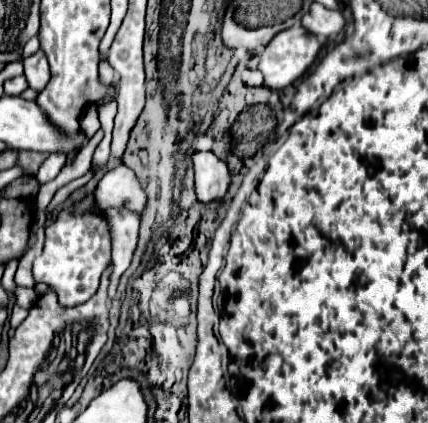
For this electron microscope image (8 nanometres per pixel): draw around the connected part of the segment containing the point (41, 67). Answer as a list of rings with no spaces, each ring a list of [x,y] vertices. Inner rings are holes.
[[[37,50],[33,56],[27,56],[23,60],[23,66],[25,66],[25,78],[29,82],[29,88],[41,92],[49,82],[49,64],[47,58],[43,56],[43,50]]]

